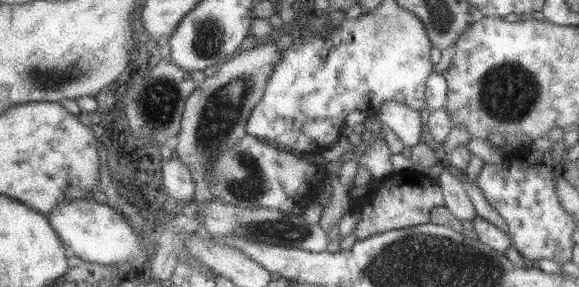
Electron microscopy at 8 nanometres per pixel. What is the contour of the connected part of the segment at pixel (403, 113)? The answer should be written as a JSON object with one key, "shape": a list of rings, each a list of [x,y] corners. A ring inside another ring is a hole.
{"shape":[[[385,101],[377,109],[376,120],[385,127],[389,127],[404,146],[411,148],[421,139],[423,121],[419,110],[395,101]]]}

